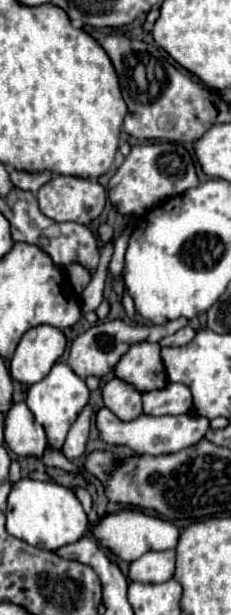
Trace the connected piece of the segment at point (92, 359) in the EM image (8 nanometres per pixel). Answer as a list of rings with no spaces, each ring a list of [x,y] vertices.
[[[185,317],[175,319],[175,321],[167,321],[163,325],[137,325],[137,327],[127,325],[123,321],[105,321],[105,323],[99,323],[95,327],[87,329],[83,335],[79,335],[73,341],[73,345],[69,349],[69,367],[79,377],[89,377],[89,375],[103,377],[103,375],[107,375],[117,365],[117,361],[129,349],[129,345],[133,345],[137,341],[161,341],[165,335],[171,335],[171,333],[179,331],[187,323],[189,323],[189,319],[185,319]]]

